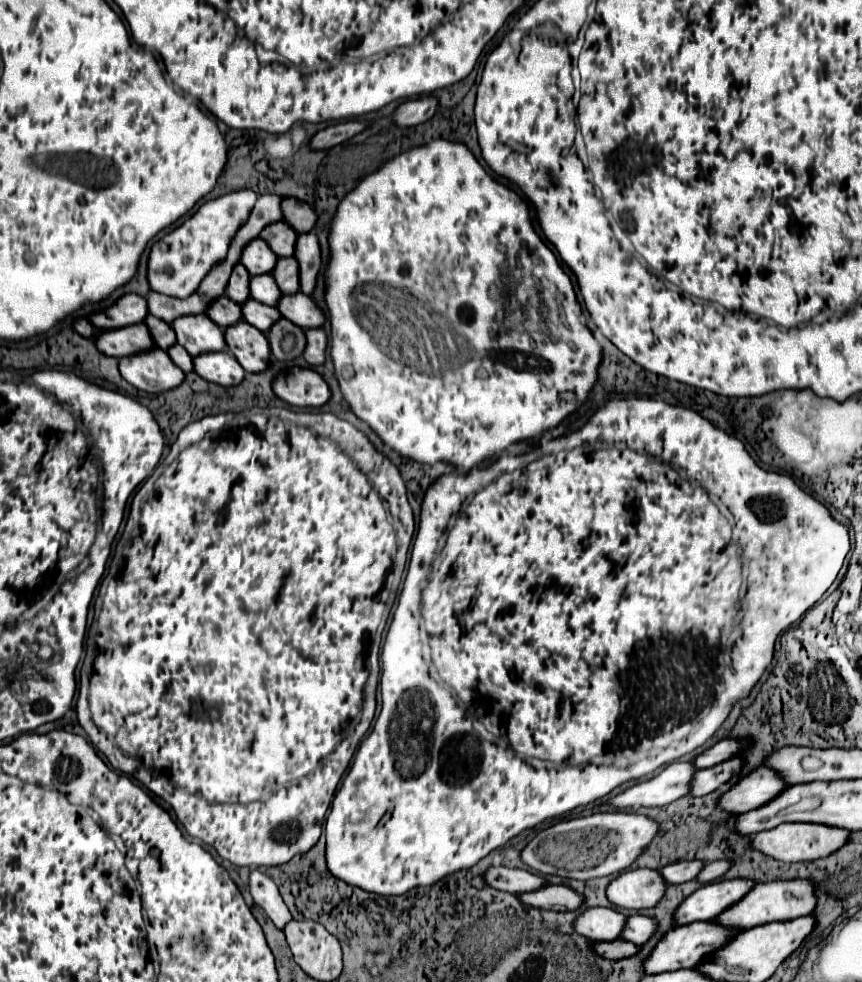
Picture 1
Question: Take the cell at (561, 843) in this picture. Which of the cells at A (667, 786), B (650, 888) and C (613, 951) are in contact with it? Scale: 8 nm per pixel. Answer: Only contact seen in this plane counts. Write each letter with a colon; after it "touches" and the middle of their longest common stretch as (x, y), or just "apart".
A: touches (624, 808)
B: touches (623, 871)
C: apart

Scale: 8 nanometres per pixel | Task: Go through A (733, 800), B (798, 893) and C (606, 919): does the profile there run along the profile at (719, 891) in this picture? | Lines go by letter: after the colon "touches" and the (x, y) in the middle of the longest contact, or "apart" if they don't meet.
A: apart
B: touches (737, 902)
C: apart

